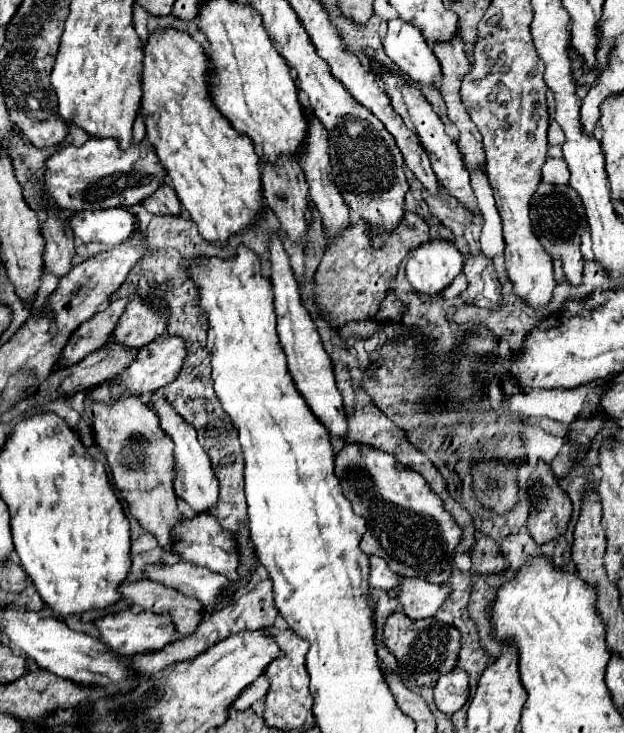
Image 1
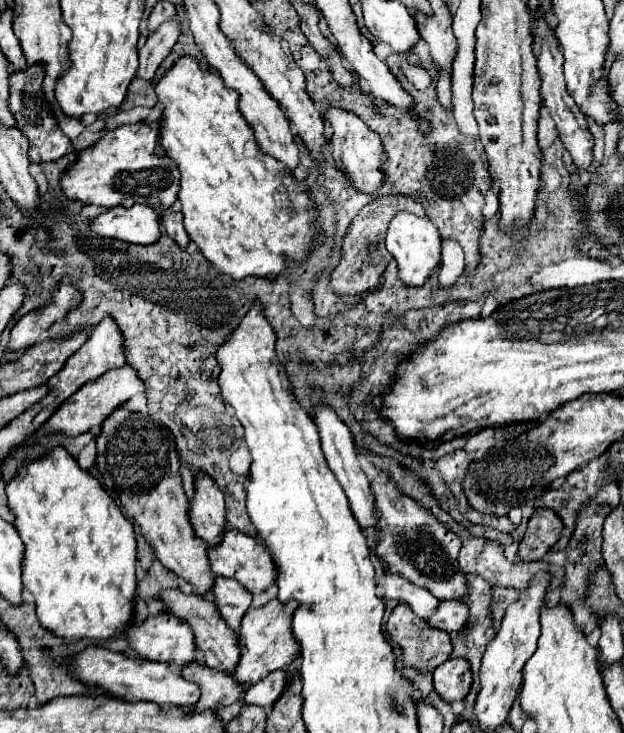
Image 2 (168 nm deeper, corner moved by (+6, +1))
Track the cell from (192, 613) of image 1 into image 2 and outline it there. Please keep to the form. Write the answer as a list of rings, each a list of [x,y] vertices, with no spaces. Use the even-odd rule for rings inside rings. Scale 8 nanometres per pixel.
[[[166,589],[162,591],[160,599],[168,605],[168,611],[172,615],[182,617],[184,621],[190,623],[194,635],[196,635],[196,645],[198,649],[204,653],[206,665],[210,669],[222,671],[226,675],[234,675],[236,667],[238,667],[238,659],[240,659],[240,651],[238,651],[238,635],[226,625],[226,621],[222,619],[216,603],[212,599],[204,599],[198,595],[184,595],[180,589]]]

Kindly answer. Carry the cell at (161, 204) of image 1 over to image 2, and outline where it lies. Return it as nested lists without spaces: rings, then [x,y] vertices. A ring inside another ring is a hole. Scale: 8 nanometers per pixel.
[[[166,211],[164,215],[162,215],[162,223],[164,223],[164,231],[166,231],[166,235],[170,235],[182,249],[186,249],[186,245],[188,245],[188,235],[186,235],[186,231],[184,231],[184,225],[182,225],[182,215],[180,213],[170,213],[170,211]]]

